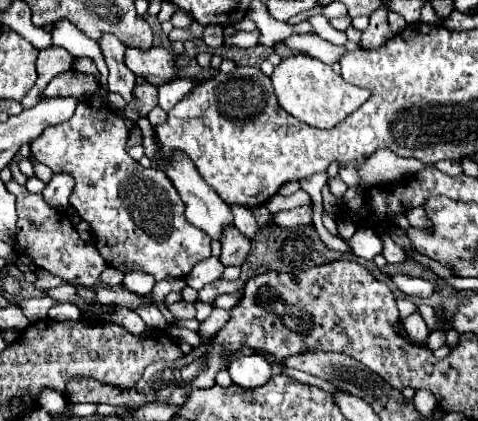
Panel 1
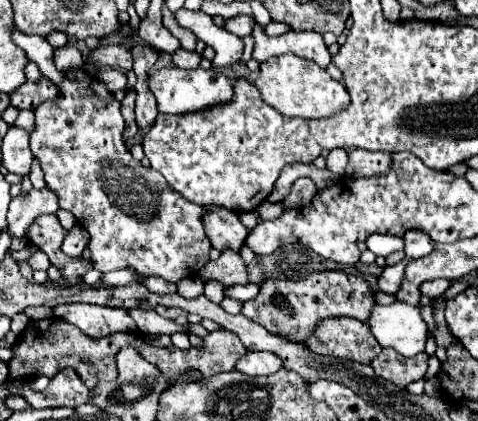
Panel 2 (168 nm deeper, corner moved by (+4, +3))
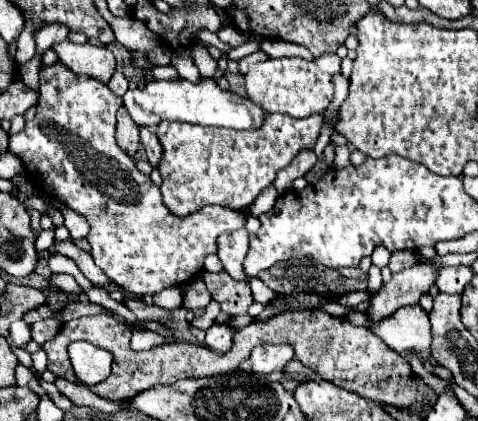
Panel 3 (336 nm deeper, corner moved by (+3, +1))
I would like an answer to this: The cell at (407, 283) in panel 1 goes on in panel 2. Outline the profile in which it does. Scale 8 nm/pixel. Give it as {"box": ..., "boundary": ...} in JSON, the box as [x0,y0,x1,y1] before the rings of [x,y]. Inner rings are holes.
{"box":[422,279,452,299],"boundary":[[[432,279],[432,281],[426,281],[424,287],[422,287],[422,295],[428,295],[428,297],[436,299],[436,297],[440,297],[450,285],[452,285],[450,279]]]}

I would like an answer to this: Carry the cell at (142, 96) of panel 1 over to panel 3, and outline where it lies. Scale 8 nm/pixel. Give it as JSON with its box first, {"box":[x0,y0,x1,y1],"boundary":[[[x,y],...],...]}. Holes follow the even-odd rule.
{"box":[117,107,139,155],"boundary":[[[125,107],[119,109],[117,113],[117,143],[119,147],[127,153],[127,155],[135,155],[137,147],[139,147],[139,129],[133,123],[133,119],[129,119],[129,113],[125,111]]]}

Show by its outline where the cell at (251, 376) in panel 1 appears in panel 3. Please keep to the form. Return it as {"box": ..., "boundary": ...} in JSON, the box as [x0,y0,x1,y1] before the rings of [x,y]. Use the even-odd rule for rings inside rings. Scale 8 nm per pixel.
{"box":[251,345,293,375],"boundary":[[[259,345],[251,351],[251,371],[259,375],[277,375],[293,359],[289,345]]]}

